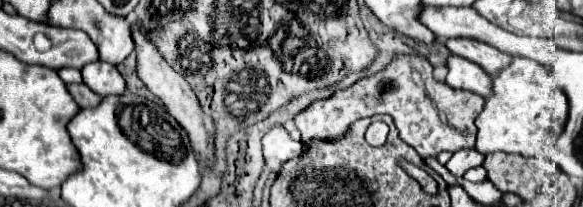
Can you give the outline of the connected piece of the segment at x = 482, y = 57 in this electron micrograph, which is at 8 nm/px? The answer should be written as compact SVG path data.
M450 38L446 40L446 46L452 50L452 54L458 54L462 58L468 58L470 62L482 66L490 76L498 74L502 66L510 66L512 56L496 50L494 46L488 46L478 40L470 38Z

